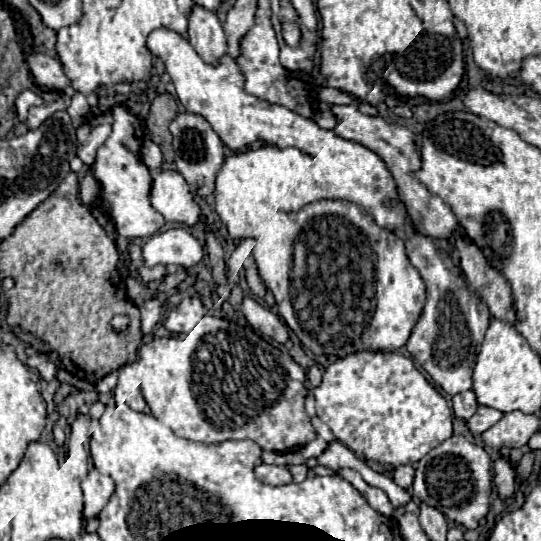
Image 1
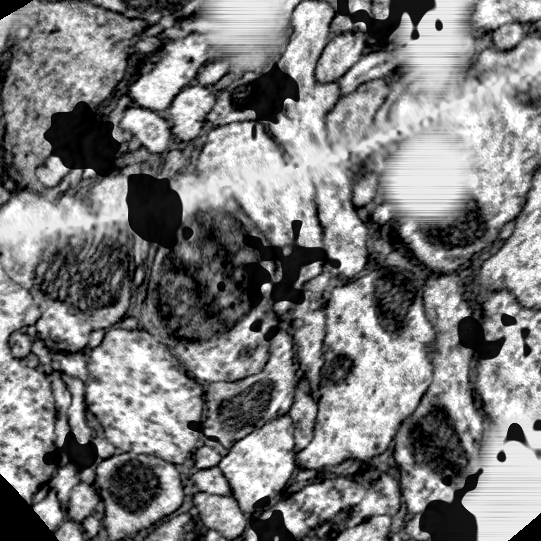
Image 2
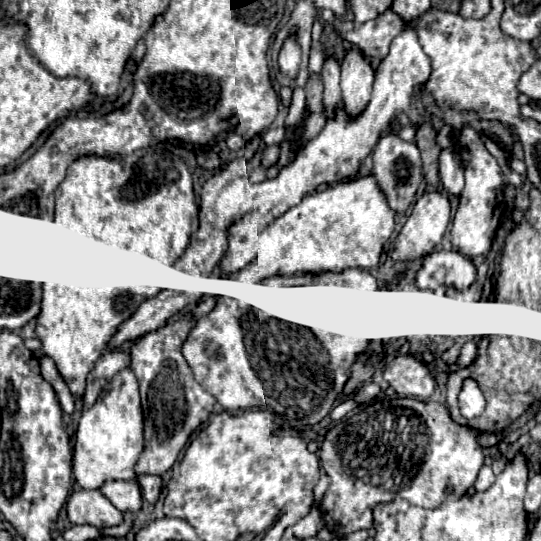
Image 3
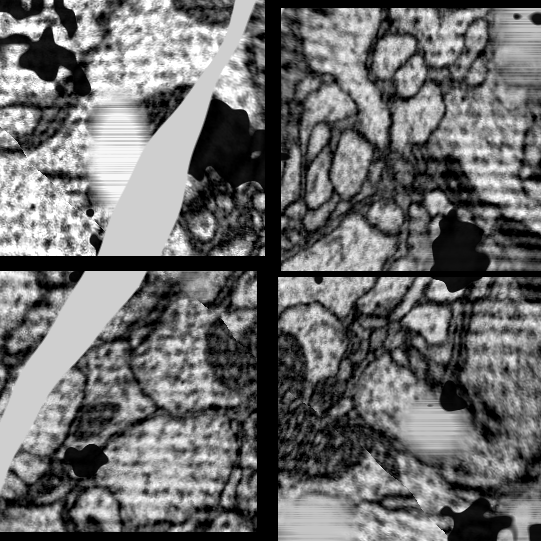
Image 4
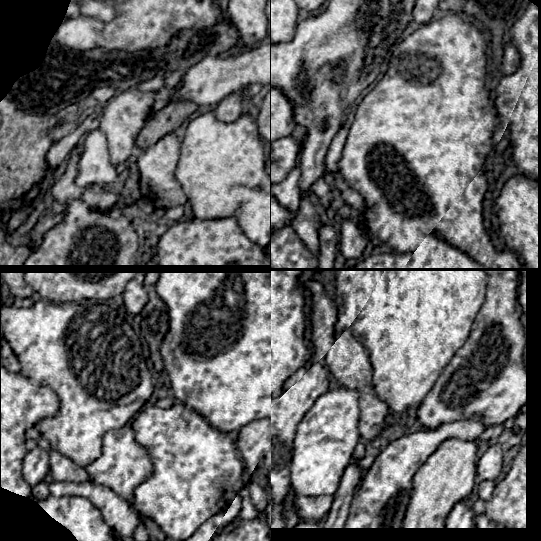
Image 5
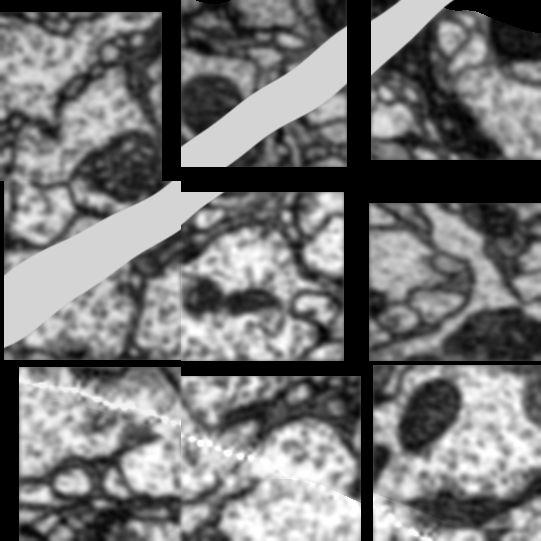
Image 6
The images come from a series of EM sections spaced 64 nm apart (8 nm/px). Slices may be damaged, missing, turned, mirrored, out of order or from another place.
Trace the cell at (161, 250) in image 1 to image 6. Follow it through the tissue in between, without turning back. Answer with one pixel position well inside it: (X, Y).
(338, 106)

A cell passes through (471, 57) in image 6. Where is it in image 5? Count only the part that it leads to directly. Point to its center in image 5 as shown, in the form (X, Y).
(95, 9)

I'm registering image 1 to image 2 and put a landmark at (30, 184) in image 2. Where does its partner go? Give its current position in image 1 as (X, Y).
(114, 367)

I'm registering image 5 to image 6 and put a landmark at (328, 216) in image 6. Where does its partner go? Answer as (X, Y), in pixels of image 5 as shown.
(173, 174)

